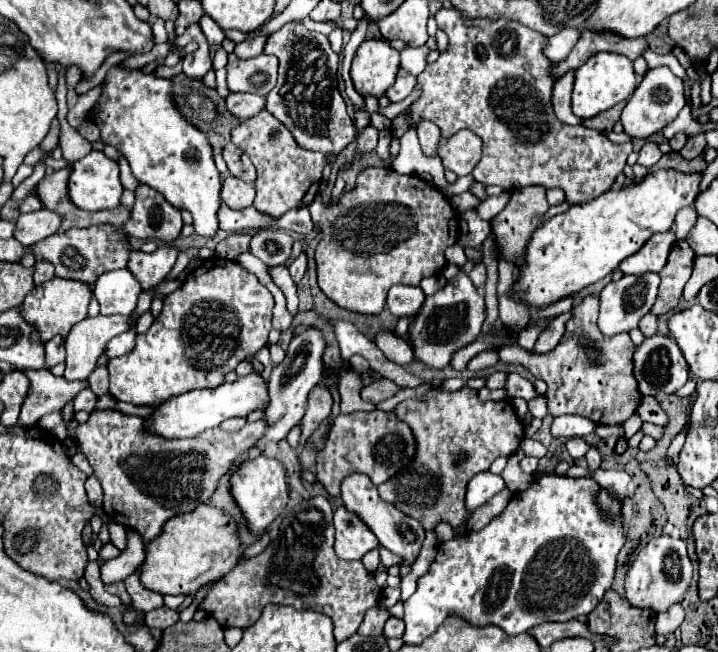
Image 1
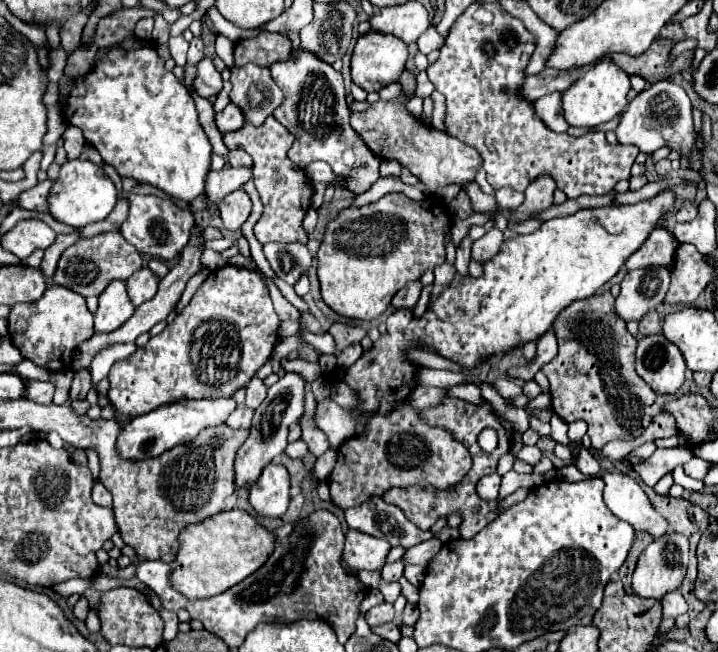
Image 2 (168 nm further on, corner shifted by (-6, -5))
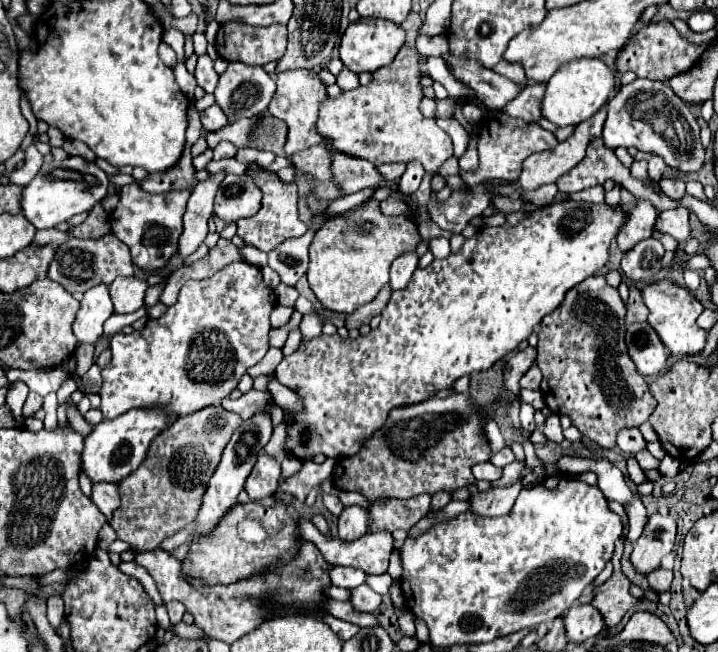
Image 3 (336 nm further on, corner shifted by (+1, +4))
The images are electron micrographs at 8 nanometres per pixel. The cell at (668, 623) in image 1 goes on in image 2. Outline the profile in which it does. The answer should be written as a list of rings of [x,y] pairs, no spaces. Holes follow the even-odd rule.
[[[674,590],[672,594],[666,594],[662,598],[662,606],[664,606],[664,616],[672,616],[672,618],[676,618],[688,610],[688,604],[678,590]]]

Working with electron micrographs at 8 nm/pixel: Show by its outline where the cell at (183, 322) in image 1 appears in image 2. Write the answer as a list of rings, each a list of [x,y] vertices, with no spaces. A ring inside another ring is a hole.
[[[230,264],[212,272],[192,296],[190,304],[174,318],[174,322],[170,322],[158,336],[152,336],[148,344],[138,348],[130,358],[118,360],[112,366],[108,374],[108,398],[116,412],[114,420],[122,424],[128,418],[148,414],[150,410],[178,402],[182,398],[230,398],[236,390],[244,388],[268,362],[268,356],[278,340],[278,326],[280,318],[272,308],[268,286],[258,272]]]

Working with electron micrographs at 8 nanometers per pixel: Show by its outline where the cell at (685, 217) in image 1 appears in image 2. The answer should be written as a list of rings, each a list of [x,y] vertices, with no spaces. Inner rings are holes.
[[[684,202],[682,208],[678,208],[678,212],[676,212],[676,220],[678,222],[690,222],[696,218],[696,214],[698,214],[696,206],[692,202]]]

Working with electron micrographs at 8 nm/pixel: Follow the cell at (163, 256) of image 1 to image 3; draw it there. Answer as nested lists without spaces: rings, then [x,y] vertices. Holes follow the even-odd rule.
[[[117,277],[109,291],[113,297],[115,313],[133,313],[139,307],[143,307],[143,295],[145,295],[147,283],[139,277]]]

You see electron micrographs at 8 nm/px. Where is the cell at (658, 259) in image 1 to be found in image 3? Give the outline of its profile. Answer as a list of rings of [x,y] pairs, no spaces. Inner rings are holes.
[[[637,201],[637,205],[629,211],[629,221],[625,229],[621,229],[621,233],[617,235],[619,249],[627,253],[639,241],[649,239],[653,235],[655,221],[657,221],[657,209],[647,201]]]

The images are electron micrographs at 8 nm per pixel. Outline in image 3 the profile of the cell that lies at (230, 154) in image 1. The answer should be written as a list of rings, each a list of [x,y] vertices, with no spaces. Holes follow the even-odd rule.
[[[221,141],[215,149],[213,149],[213,159],[225,159],[225,157],[235,157],[237,147],[229,141]]]

